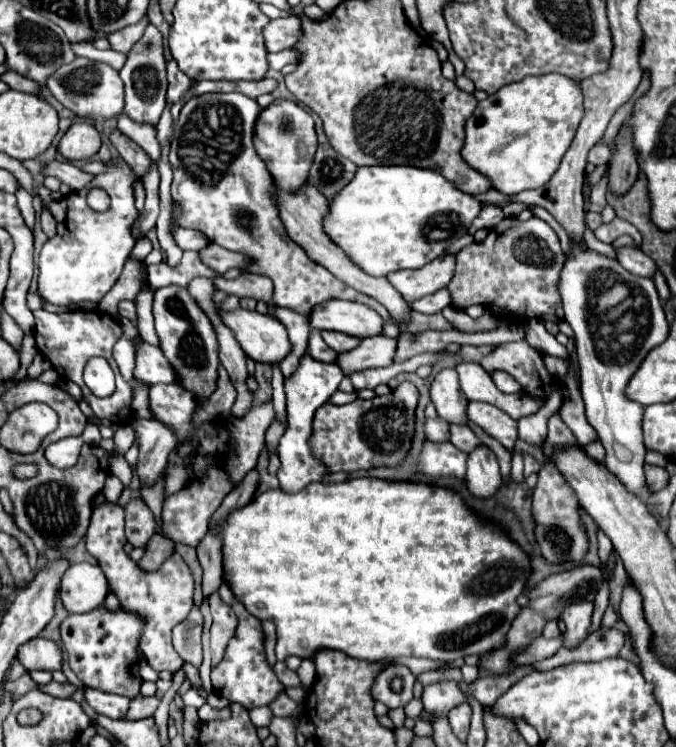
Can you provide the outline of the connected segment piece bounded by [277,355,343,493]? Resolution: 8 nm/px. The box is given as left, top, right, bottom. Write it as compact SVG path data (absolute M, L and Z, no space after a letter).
M309 355L301 359L301 365L297 373L289 379L285 379L285 393L287 393L287 431L283 433L279 441L279 457L281 457L281 467L277 471L281 489L287 493L297 493L305 485L313 481L323 481L325 475L329 475L329 469L321 463L319 457L313 455L309 447L309 437L311 437L311 423L315 411L329 401L329 397L337 391L339 383L343 379L341 369L337 369L333 363L325 365L321 361L313 361Z

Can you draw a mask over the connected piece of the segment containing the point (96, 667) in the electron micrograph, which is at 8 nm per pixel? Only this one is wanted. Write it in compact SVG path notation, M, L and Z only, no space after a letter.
M101 605L89 613L67 615L59 629L71 671L81 679L85 687L135 699L143 683L137 665L137 647L143 635L143 627L145 617L123 607L109 611L105 605Z

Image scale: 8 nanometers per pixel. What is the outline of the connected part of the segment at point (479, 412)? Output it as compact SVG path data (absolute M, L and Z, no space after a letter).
M479 401L469 403L469 419L473 419L485 433L495 437L505 449L513 451L517 441L517 421L513 421L505 411L485 405Z

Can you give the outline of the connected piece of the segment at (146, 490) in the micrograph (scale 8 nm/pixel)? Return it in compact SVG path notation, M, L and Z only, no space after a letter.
M163 474L158 479L157 483L155 483L155 485L143 485L140 488L142 499L146 502L155 516L155 521L157 521L157 533L159 533L159 535L163 535L163 531L161 530L161 512L163 500L165 499L164 490L165 487Z

